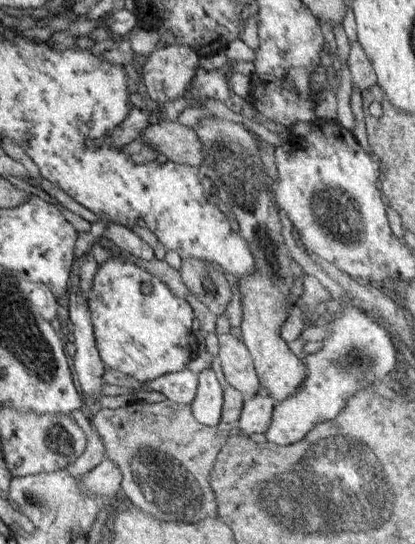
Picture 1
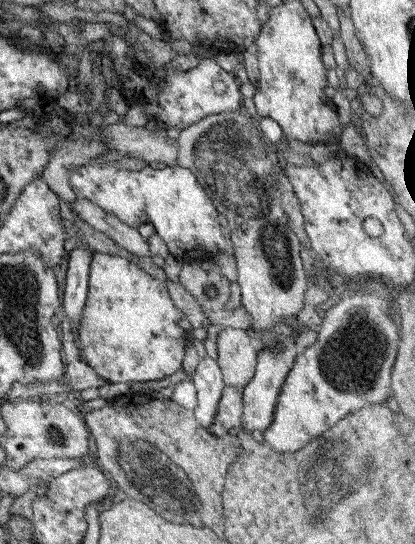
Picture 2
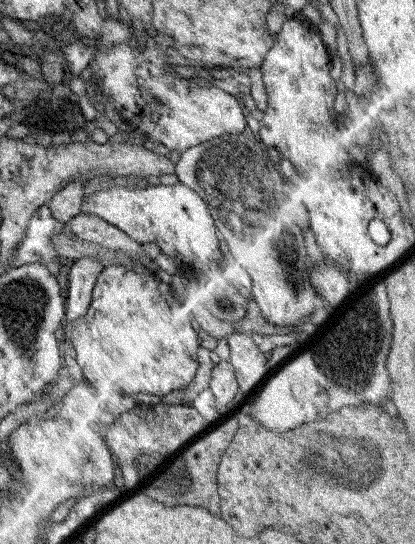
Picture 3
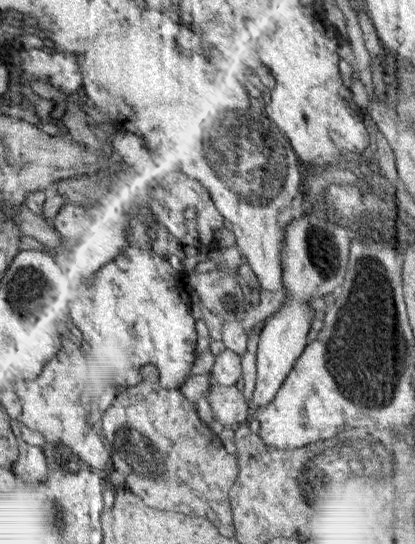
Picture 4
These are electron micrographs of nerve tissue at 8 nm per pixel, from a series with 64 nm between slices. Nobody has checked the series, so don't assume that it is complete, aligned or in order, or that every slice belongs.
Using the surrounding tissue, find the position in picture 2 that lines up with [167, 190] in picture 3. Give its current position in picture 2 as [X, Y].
[161, 177]

